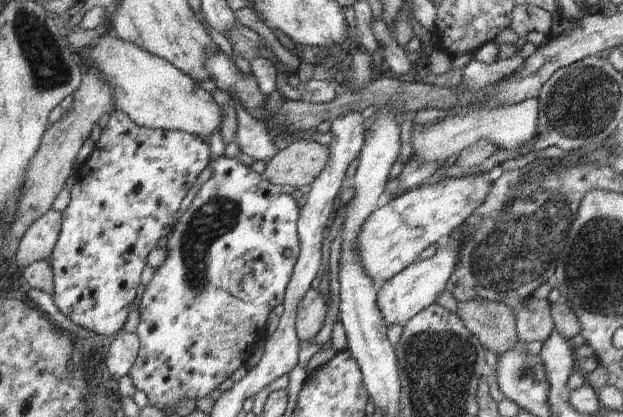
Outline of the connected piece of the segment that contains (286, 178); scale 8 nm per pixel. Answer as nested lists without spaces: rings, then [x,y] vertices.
[[[309,137],[293,141],[279,150],[267,163],[262,176],[273,185],[291,185],[299,189],[301,185],[311,185],[330,162],[330,149],[325,144],[313,142]]]

